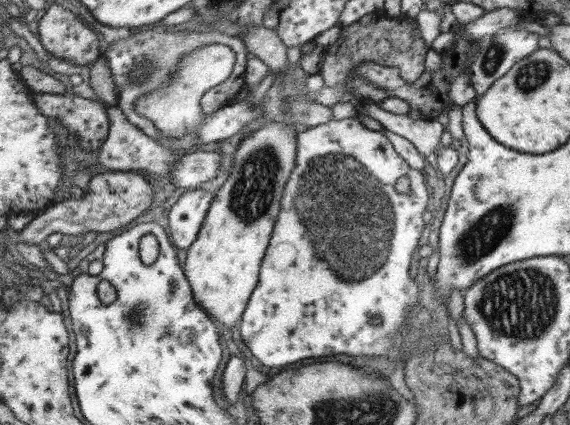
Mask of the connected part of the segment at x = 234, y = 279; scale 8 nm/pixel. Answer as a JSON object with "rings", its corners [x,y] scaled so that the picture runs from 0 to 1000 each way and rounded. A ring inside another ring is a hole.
{"rings":[[[507,287],[468,289],[423,332],[412,358],[409,391],[398,424],[375,466],[347,562],[328,588],[323,631],[340,685],[340,704],[349,725],[398,772],[416,767],[416,758],[425,753],[433,722],[439,720],[440,692],[446,692],[444,682],[453,675],[458,616],[465,607],[465,593],[477,560],[475,551],[482,541],[489,494],[493,494],[493,466],[511,424],[509,409],[519,393],[523,315],[511,294]],[[465,405],[472,409],[468,414],[472,433],[461,433],[458,409]]]}

